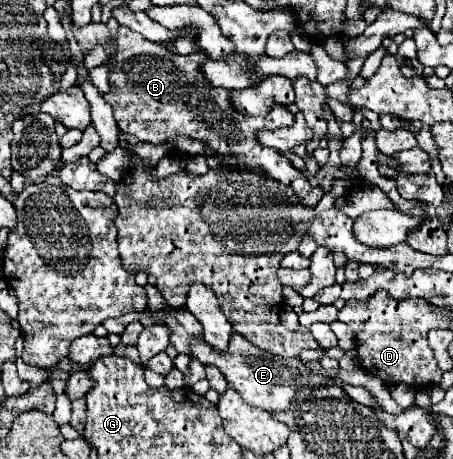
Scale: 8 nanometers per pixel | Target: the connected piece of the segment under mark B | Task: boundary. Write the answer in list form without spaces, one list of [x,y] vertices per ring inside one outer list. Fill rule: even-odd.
[[[93,21],[87,27],[83,27],[81,31],[73,31],[73,33],[75,33],[75,39],[83,47],[85,53],[89,53],[95,45],[103,45],[105,49],[115,47],[115,51],[109,53],[109,61],[103,63],[105,67],[109,67],[109,83],[111,83],[111,91],[105,93],[103,99],[111,103],[113,113],[115,113],[115,121],[123,133],[129,133],[129,135],[137,137],[139,141],[153,143],[153,145],[169,143],[169,139],[173,139],[173,137],[201,139],[207,147],[213,147],[213,153],[205,155],[211,171],[225,175],[225,173],[237,169],[237,171],[249,171],[255,175],[265,175],[265,177],[277,179],[283,185],[289,185],[295,191],[295,195],[299,197],[299,203],[305,205],[307,209],[313,209],[319,203],[319,199],[325,193],[323,187],[319,187],[319,185],[311,187],[311,183],[305,179],[305,175],[299,169],[295,169],[283,153],[279,153],[277,149],[271,149],[271,147],[263,147],[257,139],[257,133],[261,133],[261,131],[275,131],[281,127],[291,127],[295,123],[295,115],[287,109],[287,105],[275,103],[265,117],[249,117],[249,115],[239,113],[231,103],[231,89],[209,85],[209,81],[203,73],[203,65],[209,61],[205,51],[197,51],[191,55],[177,55],[159,43],[149,43],[149,41],[141,39],[141,35],[131,31],[129,27],[119,27],[117,37],[113,39],[107,25],[93,23]],[[223,159],[233,159],[239,163],[239,167],[223,165]]]

